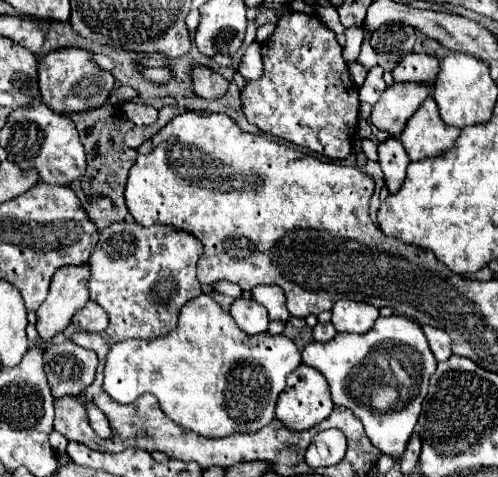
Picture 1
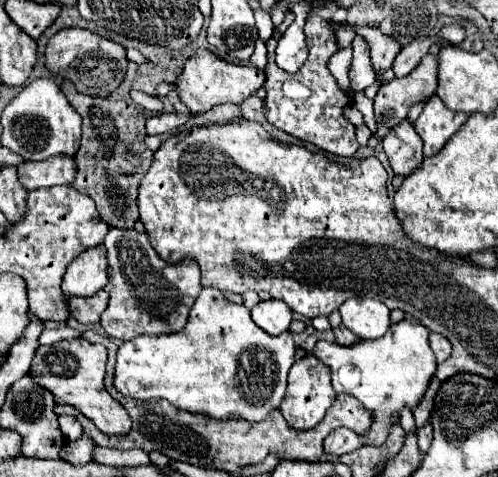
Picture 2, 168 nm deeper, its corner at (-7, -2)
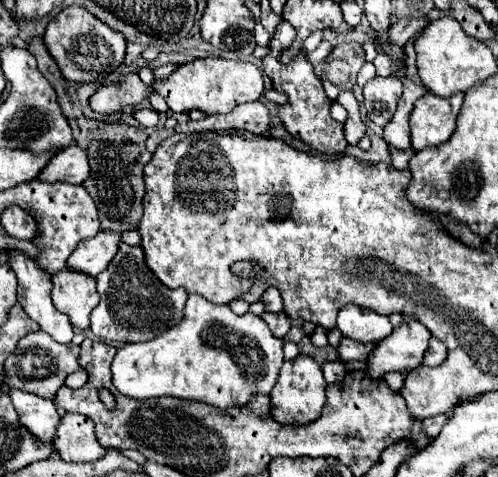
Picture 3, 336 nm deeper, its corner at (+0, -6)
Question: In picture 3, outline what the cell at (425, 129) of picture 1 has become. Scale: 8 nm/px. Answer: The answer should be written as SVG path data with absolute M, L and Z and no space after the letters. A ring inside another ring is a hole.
M428 92L420 100L416 100L414 110L410 114L412 148L416 152L428 146L444 144L452 136L456 128L456 118L462 108L462 98L462 94L438 98Z

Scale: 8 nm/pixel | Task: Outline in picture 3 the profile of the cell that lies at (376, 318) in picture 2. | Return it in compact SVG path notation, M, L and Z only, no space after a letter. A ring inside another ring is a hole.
M346 304L338 312L336 326L342 336L352 338L356 342L376 342L392 332L388 316L376 314L370 308L360 308L356 304Z

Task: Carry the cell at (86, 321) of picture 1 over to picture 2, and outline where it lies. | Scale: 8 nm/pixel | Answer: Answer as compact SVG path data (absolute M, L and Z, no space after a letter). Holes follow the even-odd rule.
M101 290L95 296L71 296L69 300L69 310L71 316L77 318L81 324L97 324L99 316L103 314L103 308L107 308L107 292Z

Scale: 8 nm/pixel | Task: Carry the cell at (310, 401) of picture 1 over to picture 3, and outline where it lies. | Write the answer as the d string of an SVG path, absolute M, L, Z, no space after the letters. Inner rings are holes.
M300 354L292 362L286 360L284 366L280 368L280 378L272 388L270 402L274 420L284 426L306 426L314 422L320 416L322 406L326 404L326 380L322 376L320 364L304 354Z

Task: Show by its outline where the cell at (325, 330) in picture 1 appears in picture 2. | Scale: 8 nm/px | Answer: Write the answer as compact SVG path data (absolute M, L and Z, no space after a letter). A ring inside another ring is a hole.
M345 326L335 328L333 334L335 334L335 342L341 344L341 346L353 346L353 344L357 344L357 342L361 340L359 336L355 336L355 334L353 334L349 328L345 328Z

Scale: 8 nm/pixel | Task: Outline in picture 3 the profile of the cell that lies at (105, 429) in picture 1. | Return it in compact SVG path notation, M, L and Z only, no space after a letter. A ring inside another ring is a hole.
M42 330L30 332L28 336L24 336L18 342L16 352L4 364L4 372L2 372L4 374L4 386L24 390L24 392L32 392L36 396L44 396L44 398L52 400L56 396L58 388L64 386L66 376L82 370L82 366L78 364L78 358L80 358L78 346L58 344L56 340L52 340L52 336L48 336Z

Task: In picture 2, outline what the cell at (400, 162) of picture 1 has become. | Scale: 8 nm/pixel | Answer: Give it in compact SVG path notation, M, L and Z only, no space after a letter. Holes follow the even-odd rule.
M407 118L391 128L381 142L395 174L409 176L423 162L423 142Z

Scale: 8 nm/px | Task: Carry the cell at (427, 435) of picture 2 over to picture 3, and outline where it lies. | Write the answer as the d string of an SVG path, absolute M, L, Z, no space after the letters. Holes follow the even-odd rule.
M438 414L438 416L432 416L432 418L424 420L424 422L422 422L424 434L426 434L430 440L436 438L436 436L440 434L440 430L442 430L442 426L444 426L446 420L448 420L448 416L444 416L444 414Z

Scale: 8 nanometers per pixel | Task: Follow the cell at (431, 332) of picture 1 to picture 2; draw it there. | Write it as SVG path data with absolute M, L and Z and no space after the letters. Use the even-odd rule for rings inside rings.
M433 332L431 338L429 338L429 344L431 344L431 350L433 350L437 362L445 362L451 356L451 344L449 344L447 338Z

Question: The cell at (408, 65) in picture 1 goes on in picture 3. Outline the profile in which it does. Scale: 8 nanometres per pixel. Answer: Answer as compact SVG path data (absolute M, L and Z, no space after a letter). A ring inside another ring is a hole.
M380 54L380 56L376 56L376 60L374 60L374 66L376 66L376 72L378 72L378 76L392 76L392 72L394 72L394 68L396 68L394 60L392 60L392 58L388 58L386 54Z

